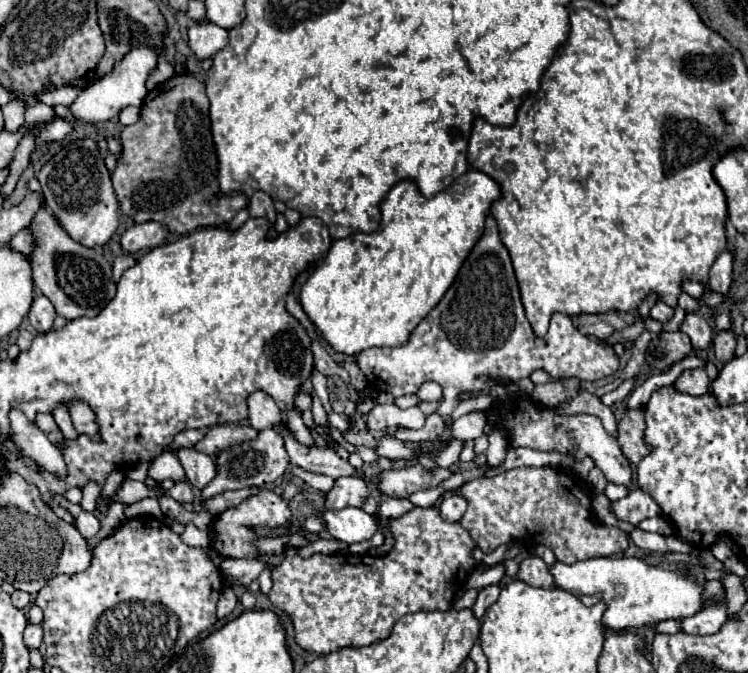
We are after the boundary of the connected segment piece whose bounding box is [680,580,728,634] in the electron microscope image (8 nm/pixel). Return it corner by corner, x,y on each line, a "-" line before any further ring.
708,580
704,584
702,608
688,618
680,620
680,628
686,634
714,634
726,622
726,598
720,580

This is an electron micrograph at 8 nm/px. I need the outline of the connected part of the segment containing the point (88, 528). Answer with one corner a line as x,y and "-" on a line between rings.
82,510
76,518
76,528
80,530
80,534
84,534
84,538
92,538
100,532
100,520
96,514

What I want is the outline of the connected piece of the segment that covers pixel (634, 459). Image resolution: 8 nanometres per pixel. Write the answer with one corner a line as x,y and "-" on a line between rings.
628,410
618,422
618,444
632,464
638,464
644,456
652,452
652,446
644,442
644,430
646,422
642,410

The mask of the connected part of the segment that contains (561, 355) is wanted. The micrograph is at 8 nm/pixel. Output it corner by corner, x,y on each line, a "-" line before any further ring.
492,216
486,218
486,228
474,250
464,260
454,284
448,288
444,298
432,308
432,312
412,330
410,338
402,346
394,348
368,348
356,354
356,362
360,370
364,372
368,386
378,392
390,392
392,396
406,396
416,394
418,388
424,382
438,382
444,390
444,398
438,406
440,418
446,422
446,428
440,436
436,436
434,450
430,456
438,456
452,440
452,412
460,404
460,394
478,394
482,390
490,390
500,380
522,380
528,378
534,370
542,368
554,378
580,378
580,380
600,380
606,376
612,376
618,370
618,358
614,350
602,342
590,342
584,334
578,332
578,328
572,324
570,316
554,314
550,322
550,332
544,338
536,338
532,332
530,322
524,316
524,308
520,302
518,282
512,270
512,262
508,256
506,246
502,244
498,236
498,226

